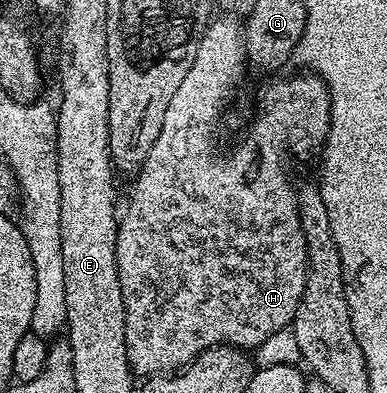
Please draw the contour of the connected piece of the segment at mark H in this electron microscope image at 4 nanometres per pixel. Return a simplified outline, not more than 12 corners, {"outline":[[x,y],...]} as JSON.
{"outline":[[212,18],[117,233],[139,377],[295,322],[307,250],[287,151],[322,148],[314,73],[243,79]]}

